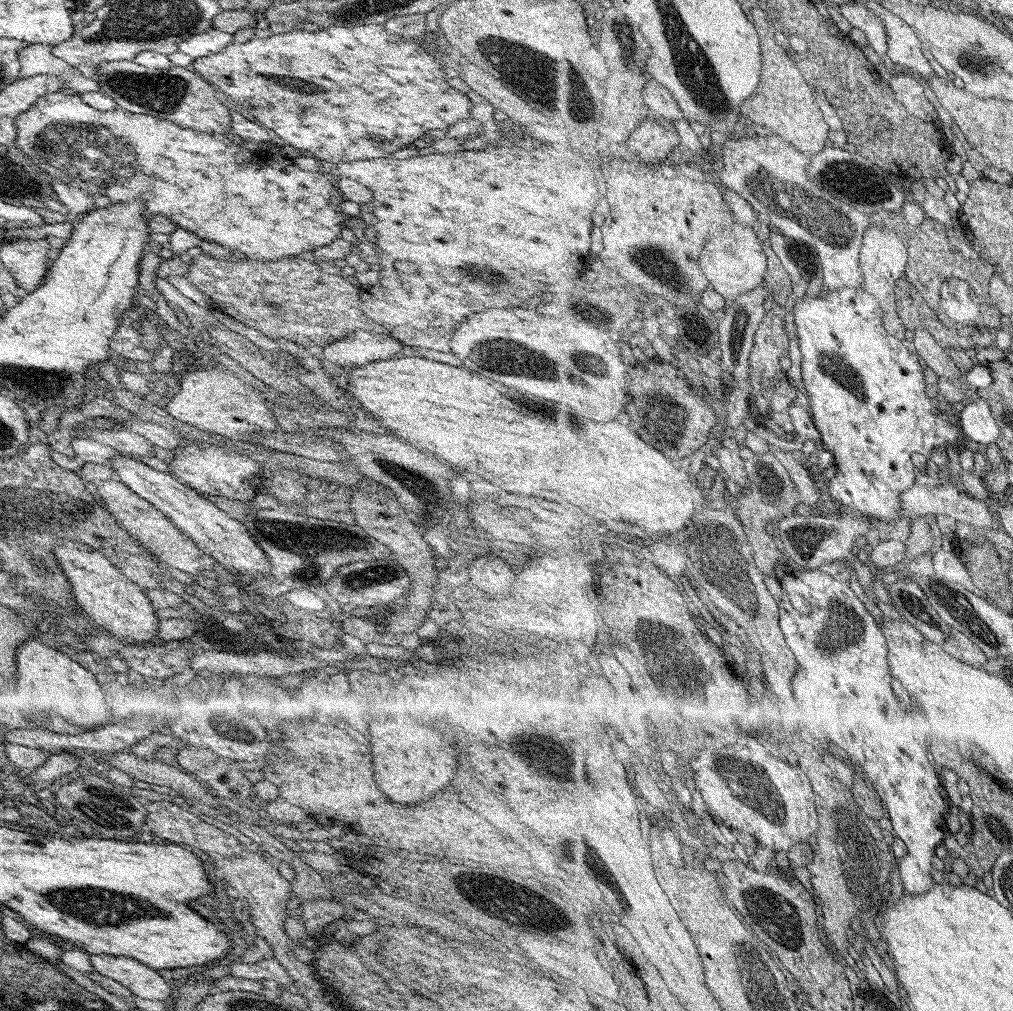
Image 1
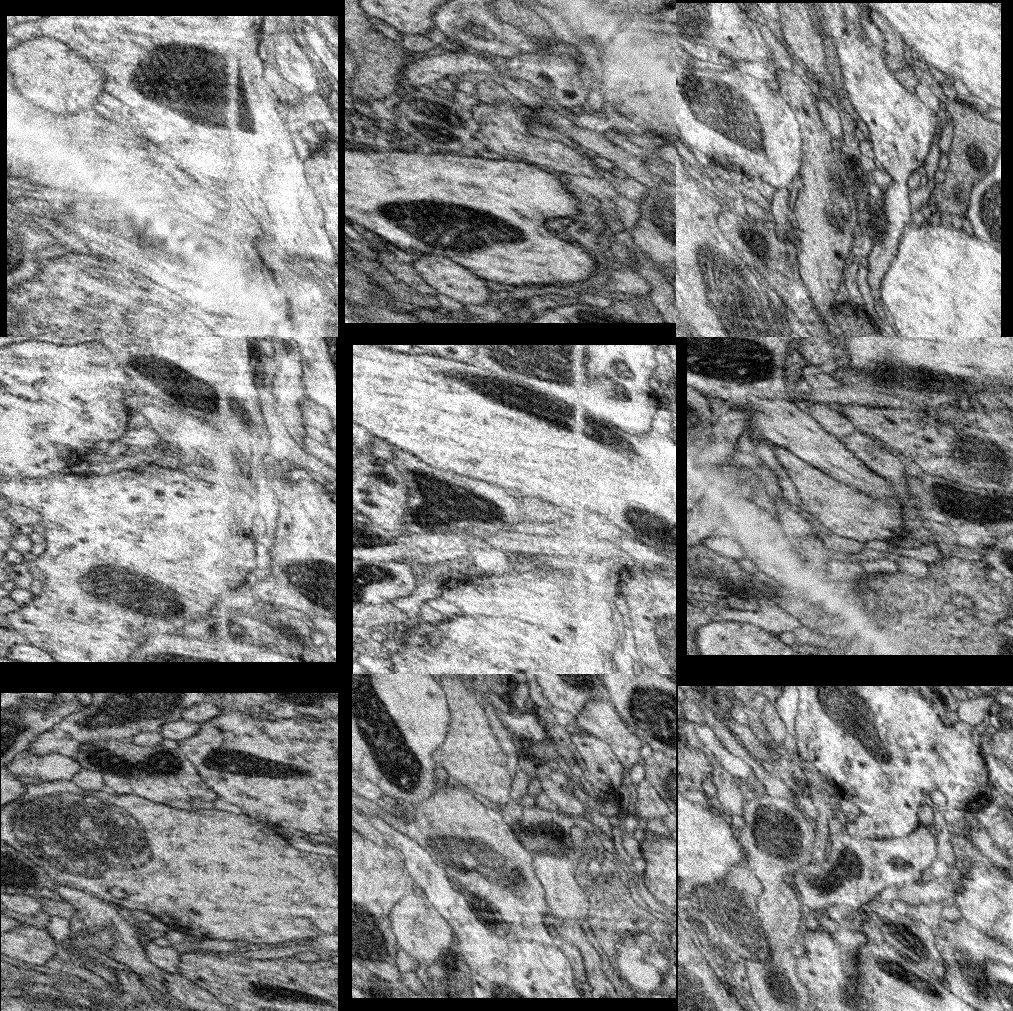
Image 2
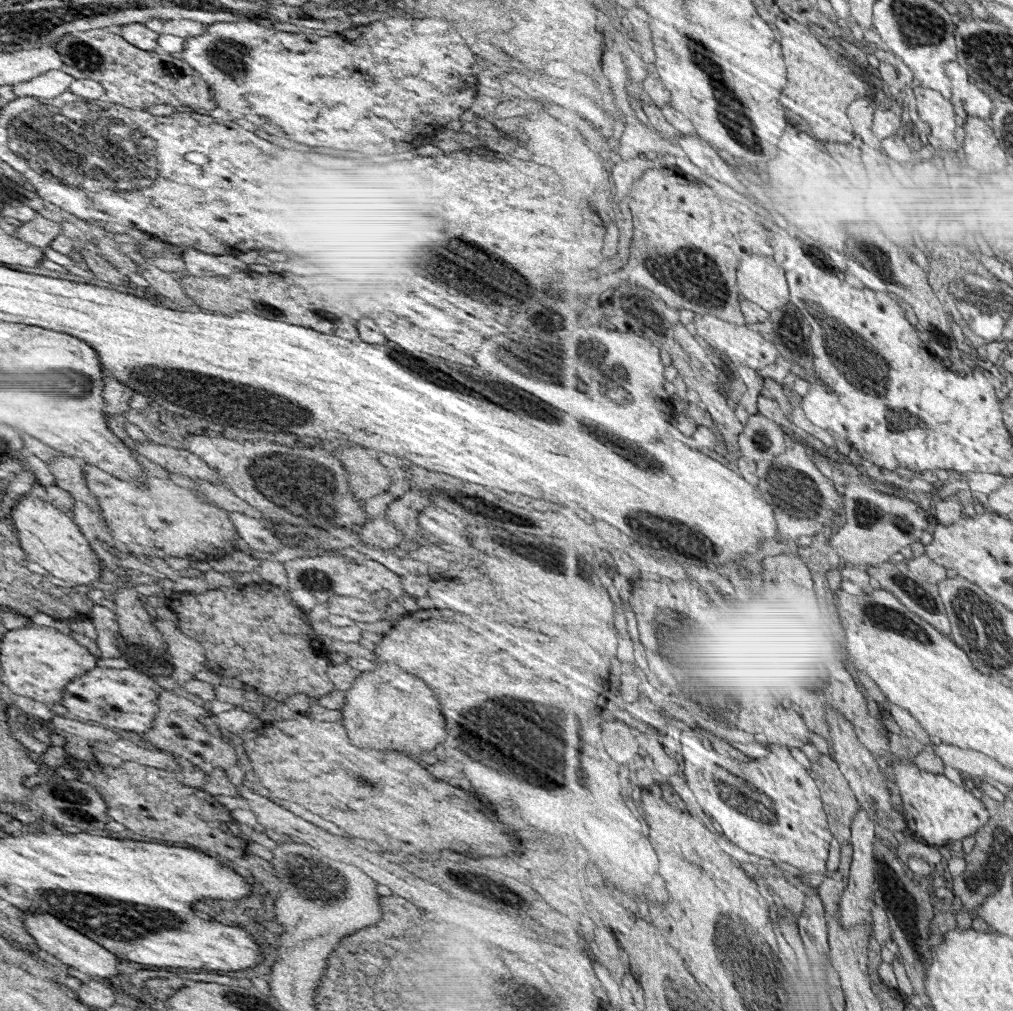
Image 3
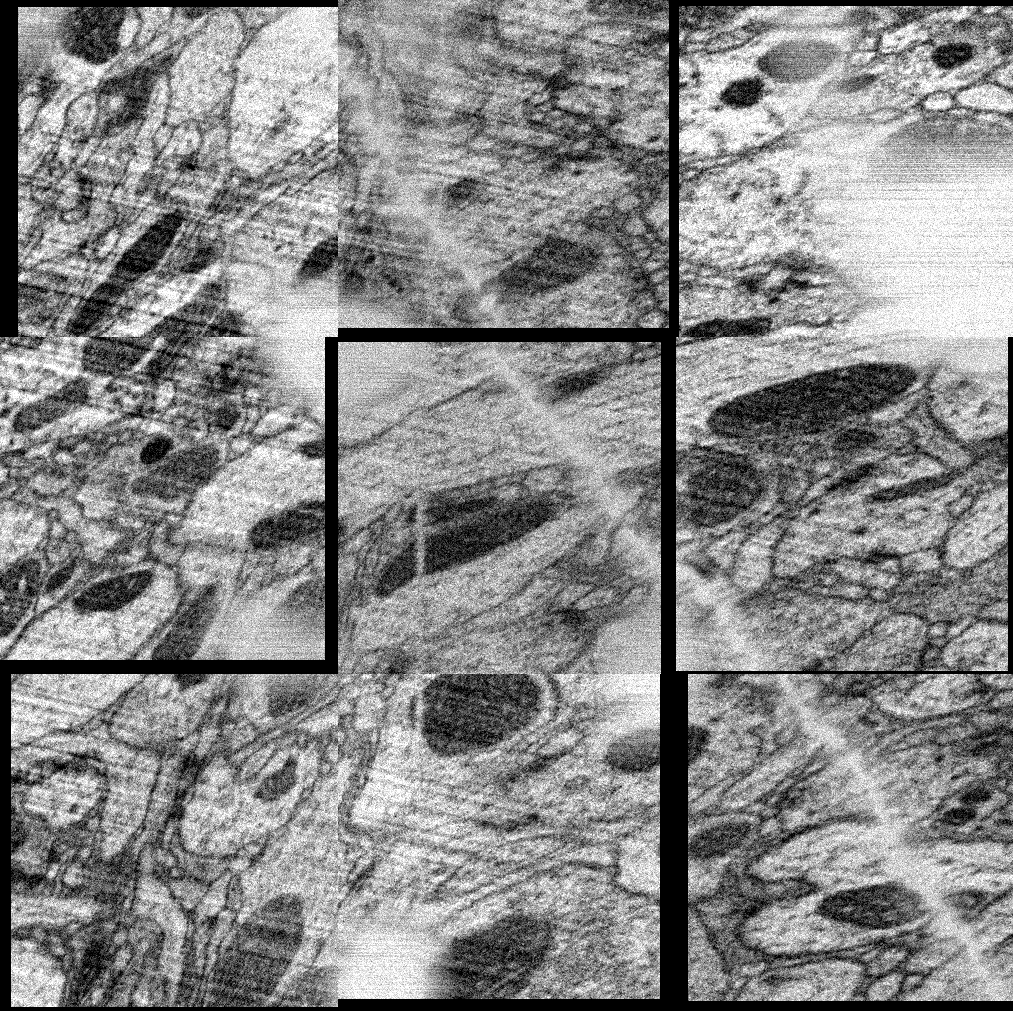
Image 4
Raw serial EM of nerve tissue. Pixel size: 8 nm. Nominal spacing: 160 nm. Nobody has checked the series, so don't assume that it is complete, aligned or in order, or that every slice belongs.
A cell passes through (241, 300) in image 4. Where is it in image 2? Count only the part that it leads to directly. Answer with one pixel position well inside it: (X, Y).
(421, 930)

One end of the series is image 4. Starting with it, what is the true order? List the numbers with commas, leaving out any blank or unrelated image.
4, 3, 2, 1

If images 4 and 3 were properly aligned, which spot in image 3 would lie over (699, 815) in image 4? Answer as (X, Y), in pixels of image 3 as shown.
(319, 836)

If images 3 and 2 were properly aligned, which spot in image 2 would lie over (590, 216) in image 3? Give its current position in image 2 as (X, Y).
(243, 534)

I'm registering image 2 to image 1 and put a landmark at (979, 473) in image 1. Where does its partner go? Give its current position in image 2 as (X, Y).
(981, 815)

